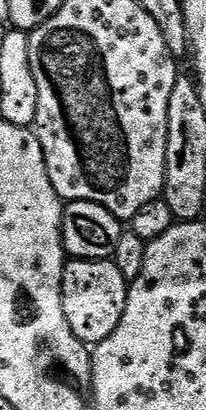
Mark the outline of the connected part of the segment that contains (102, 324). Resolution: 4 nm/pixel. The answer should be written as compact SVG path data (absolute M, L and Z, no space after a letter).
M77 258L69 261L64 267L64 279L62 280L62 312L66 312L66 320L85 346L95 348L99 342L106 340L118 328L122 320L122 312L126 312L126 300L128 299L129 283L118 272L115 262L111 260L101 260L99 258Z

